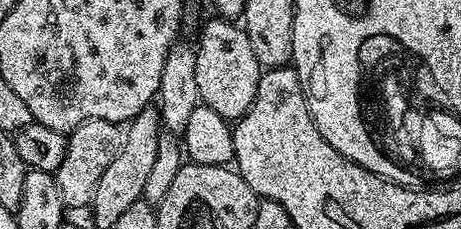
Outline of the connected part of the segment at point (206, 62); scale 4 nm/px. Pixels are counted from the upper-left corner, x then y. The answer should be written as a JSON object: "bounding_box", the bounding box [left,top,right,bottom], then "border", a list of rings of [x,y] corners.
{"bounding_box":[195,19,264,122],"border":[[[213,19],[206,25],[206,30],[202,33],[202,49],[197,50],[197,61],[195,71],[198,73],[199,98],[201,104],[212,107],[216,115],[220,115],[225,121],[237,122],[252,107],[252,103],[258,94],[260,79],[262,78],[264,67],[256,59],[256,55],[250,50],[250,38],[246,36],[241,28],[233,29],[233,24],[222,19]]]}

